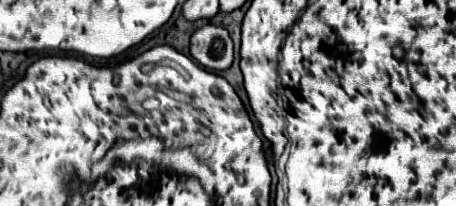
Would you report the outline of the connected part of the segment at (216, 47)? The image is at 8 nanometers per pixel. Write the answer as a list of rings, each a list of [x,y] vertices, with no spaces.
[[[203,25],[191,37],[191,59],[209,71],[225,71],[233,63],[233,41],[221,25]]]

